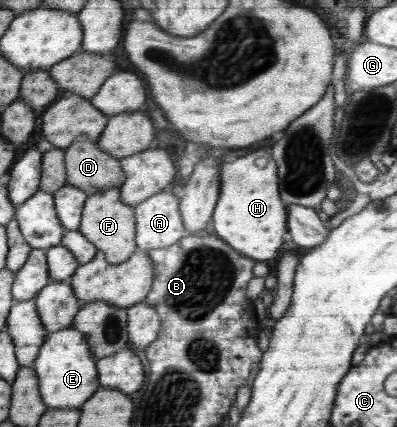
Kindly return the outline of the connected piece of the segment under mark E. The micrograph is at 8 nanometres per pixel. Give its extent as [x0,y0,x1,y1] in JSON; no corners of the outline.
[33,326,101,408]

